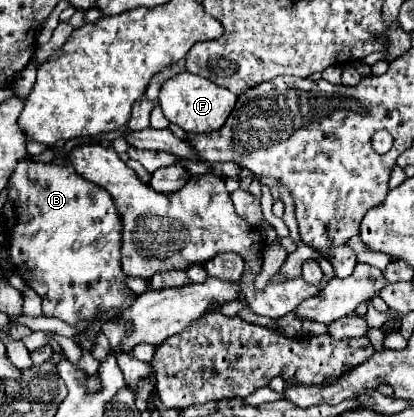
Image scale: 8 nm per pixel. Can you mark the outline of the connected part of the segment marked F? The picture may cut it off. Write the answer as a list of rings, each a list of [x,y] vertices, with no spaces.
[[[184,72],[184,74],[178,74],[164,82],[158,102],[160,102],[164,116],[172,124],[178,124],[188,134],[208,134],[210,130],[218,130],[224,126],[226,118],[230,116],[230,112],[236,104],[236,96],[230,90],[224,90],[222,86],[216,86],[214,82],[210,82],[202,76]]]

